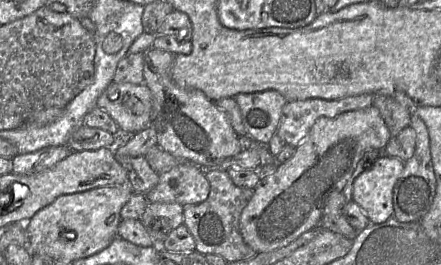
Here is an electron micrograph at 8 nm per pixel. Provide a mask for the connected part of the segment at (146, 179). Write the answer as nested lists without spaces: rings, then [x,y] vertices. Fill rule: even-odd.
[[[117,148],[113,149],[116,161],[127,171],[128,185],[133,192],[144,196],[159,182],[159,174],[148,164],[145,157],[130,157],[116,155]]]

